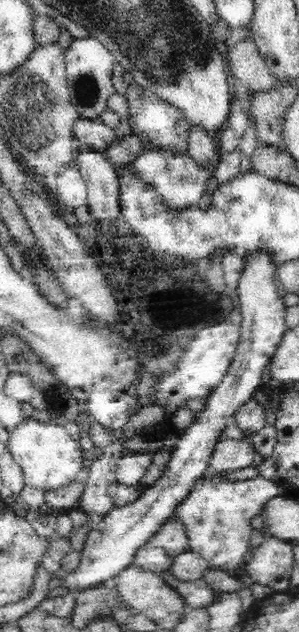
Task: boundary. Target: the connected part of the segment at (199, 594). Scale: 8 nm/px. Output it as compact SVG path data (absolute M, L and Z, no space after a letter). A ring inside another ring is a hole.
M170 570L164 571L161 575L162 578L171 586L181 598L183 602L187 604L188 609L205 609L209 611L209 607L213 607L217 601L215 601L215 595L213 589L205 582L205 580L197 580L194 582L183 582L177 580Z

